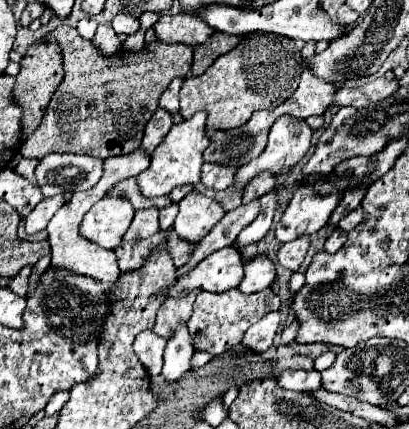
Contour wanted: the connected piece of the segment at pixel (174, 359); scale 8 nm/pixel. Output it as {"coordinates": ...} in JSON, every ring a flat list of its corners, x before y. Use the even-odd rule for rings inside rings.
{"coordinates":[[181,323,173,331,173,335,167,339,161,375,167,381,177,381,183,373,191,369,191,355,193,355,193,343,187,331,187,325]]}

